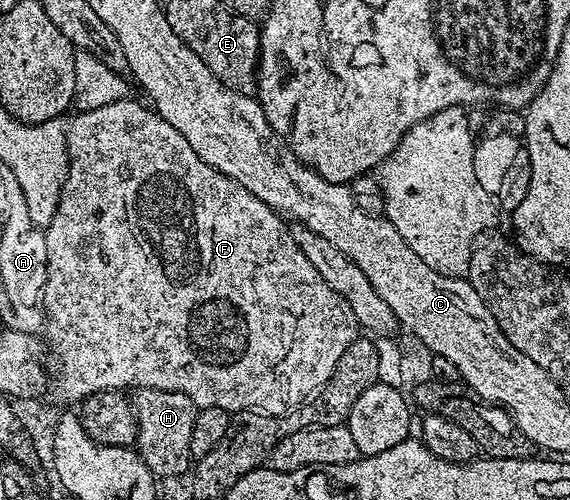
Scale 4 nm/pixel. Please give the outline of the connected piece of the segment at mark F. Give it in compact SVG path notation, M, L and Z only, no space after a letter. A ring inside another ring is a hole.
M132 100L106 103L106 107L77 112L77 117L66 125L68 174L58 211L54 211L54 219L44 229L48 252L48 278L42 298L47 314L46 341L51 352L53 349L61 361L61 365L54 369L56 397L68 404L65 406L72 407L98 391L124 391L127 385L132 385L141 389L181 393L196 404L197 410L222 407L229 415L259 411L270 417L283 418L291 409L298 408L311 393L312 396L319 394L330 375L334 375L334 367L338 359L342 359L342 351L346 351L346 347L350 347L358 336L354 311L350 311L350 303L346 303L346 299L342 299L342 295L338 295L338 291L334 291L330 283L314 271L310 259L306 259L298 243L294 243L292 230L281 214L262 203L258 195L250 195L250 191L234 183L234 179L222 175L222 171L210 167L210 163L202 160L194 147L190 147L190 143L186 143L186 139L182 139L182 135L178 135L178 131L174 131L174 127L170 127L170 123L166 123L155 109Z

